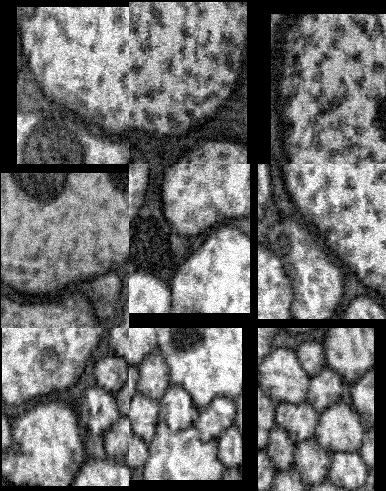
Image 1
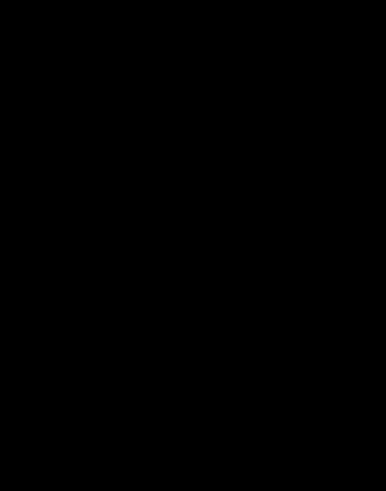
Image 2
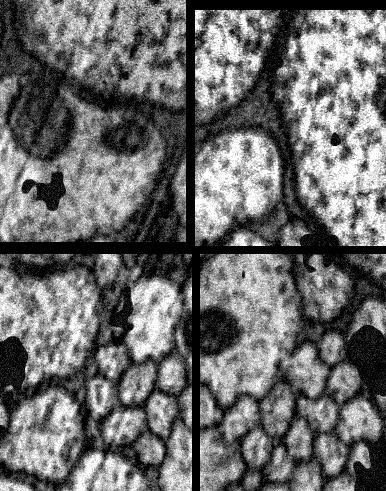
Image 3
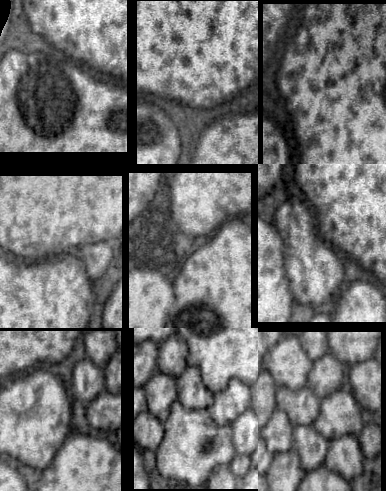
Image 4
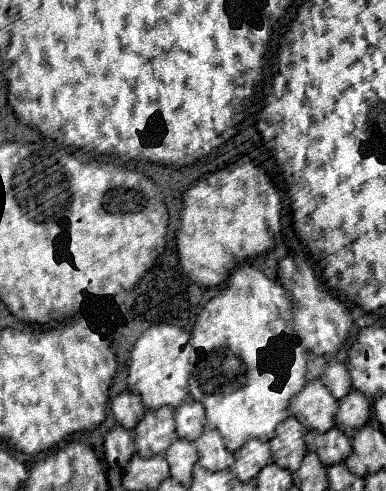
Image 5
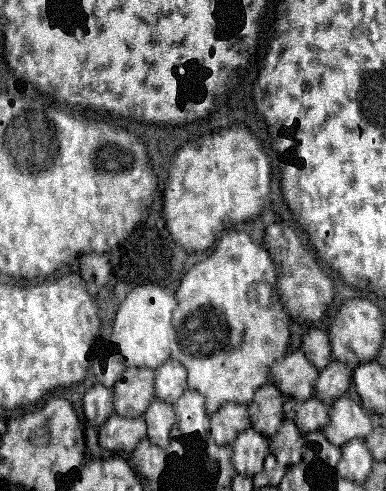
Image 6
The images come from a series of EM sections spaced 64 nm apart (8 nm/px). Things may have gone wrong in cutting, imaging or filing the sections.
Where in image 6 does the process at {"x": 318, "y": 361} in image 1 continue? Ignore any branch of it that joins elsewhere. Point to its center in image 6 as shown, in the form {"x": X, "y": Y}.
{"x": 317, "y": 345}

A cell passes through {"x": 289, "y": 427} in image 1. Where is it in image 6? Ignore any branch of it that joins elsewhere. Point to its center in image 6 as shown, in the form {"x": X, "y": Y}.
{"x": 310, "y": 416}

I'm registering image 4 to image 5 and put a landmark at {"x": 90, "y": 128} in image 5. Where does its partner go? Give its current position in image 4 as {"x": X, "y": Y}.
{"x": 100, "y": 44}

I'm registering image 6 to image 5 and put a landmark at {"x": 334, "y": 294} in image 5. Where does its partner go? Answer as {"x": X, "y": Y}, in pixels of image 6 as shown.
{"x": 320, "y": 264}

